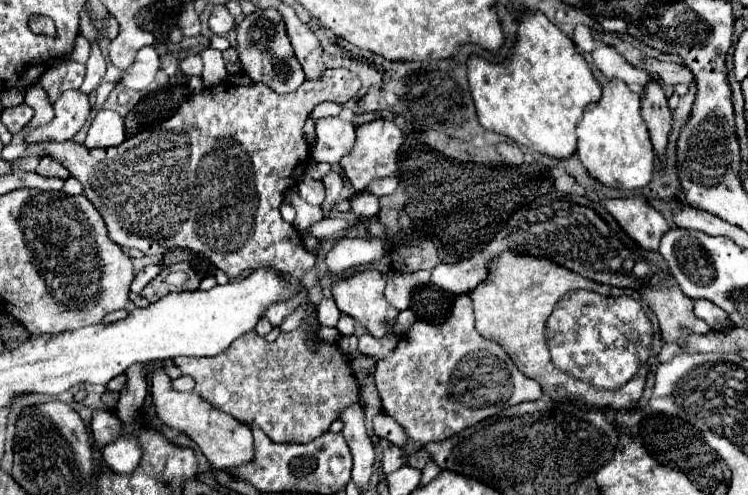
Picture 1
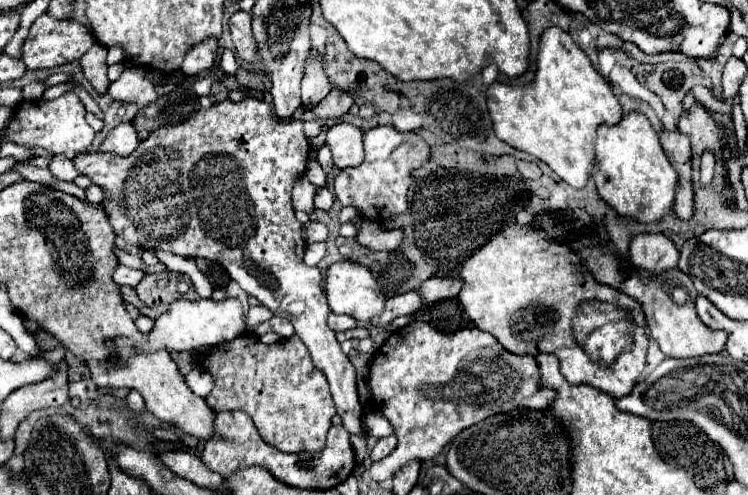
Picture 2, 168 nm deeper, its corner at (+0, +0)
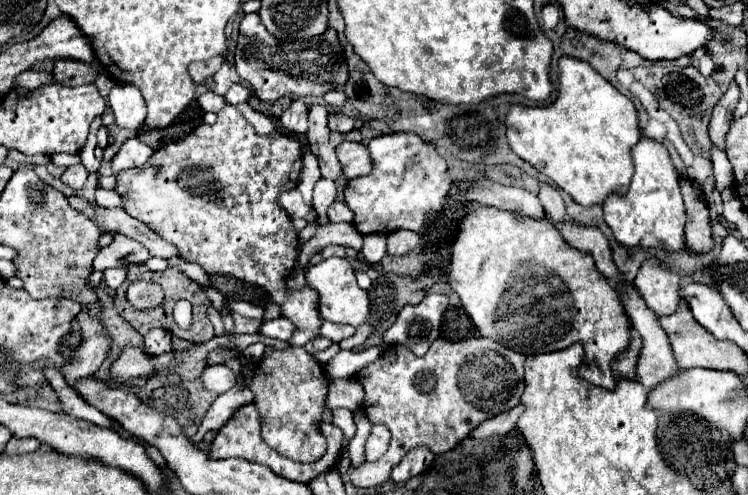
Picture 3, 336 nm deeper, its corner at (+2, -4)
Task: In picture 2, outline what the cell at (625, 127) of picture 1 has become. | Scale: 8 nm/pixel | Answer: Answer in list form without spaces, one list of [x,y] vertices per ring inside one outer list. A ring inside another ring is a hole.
[[[634,110],[624,114],[614,126],[598,126],[592,180],[596,182],[602,200],[606,200],[618,214],[634,216],[640,222],[654,222],[672,210],[678,174],[672,164],[668,164],[658,142],[658,132],[652,128],[650,120]]]

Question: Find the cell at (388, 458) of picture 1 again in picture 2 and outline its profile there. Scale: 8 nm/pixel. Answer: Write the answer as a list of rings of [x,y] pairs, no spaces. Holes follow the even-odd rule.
[[[386,436],[386,438],[380,438],[378,444],[374,446],[374,450],[370,452],[370,458],[372,462],[378,462],[382,458],[386,458],[392,450],[396,448],[396,436]]]

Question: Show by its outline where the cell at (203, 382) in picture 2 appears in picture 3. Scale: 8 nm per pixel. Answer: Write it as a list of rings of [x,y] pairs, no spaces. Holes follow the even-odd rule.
[[[214,364],[214,366],[208,366],[204,372],[202,372],[202,384],[204,384],[204,390],[212,390],[216,394],[222,394],[226,390],[230,390],[234,384],[236,384],[236,376],[230,368],[222,366],[222,364]]]

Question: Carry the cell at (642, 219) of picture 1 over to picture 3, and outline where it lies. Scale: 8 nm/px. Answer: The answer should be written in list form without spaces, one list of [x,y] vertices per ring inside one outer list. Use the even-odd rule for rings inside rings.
[[[658,260],[644,262],[634,280],[634,286],[656,316],[668,316],[676,312],[680,304],[680,278],[676,272],[666,270]]]

